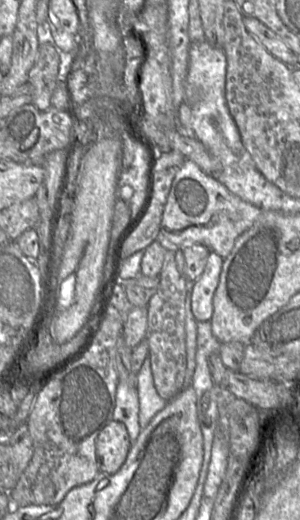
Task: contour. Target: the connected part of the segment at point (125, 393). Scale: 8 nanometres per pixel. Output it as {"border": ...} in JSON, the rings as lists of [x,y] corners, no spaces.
{"border":[[[118,381],[112,420],[125,424],[132,446],[142,430],[139,425],[139,398],[135,385]]]}

